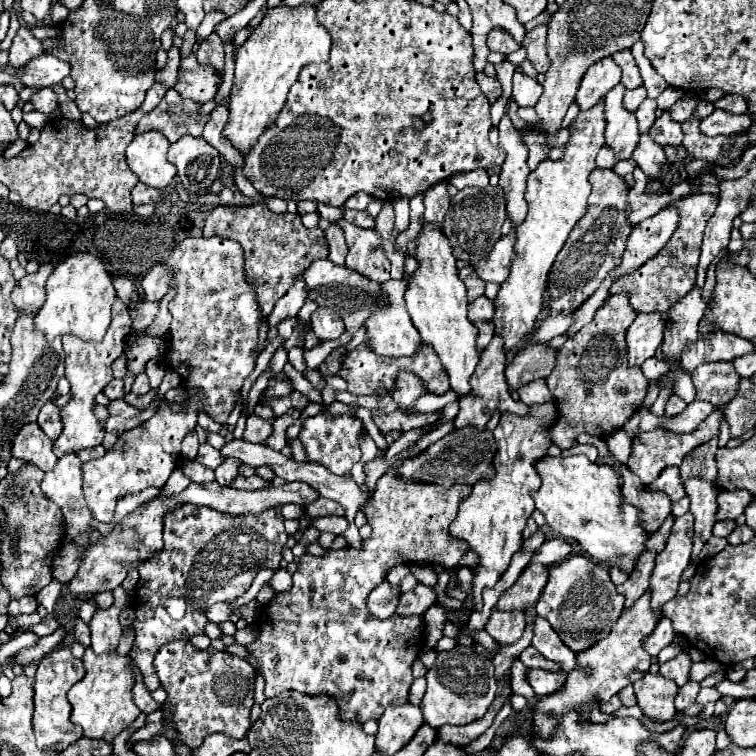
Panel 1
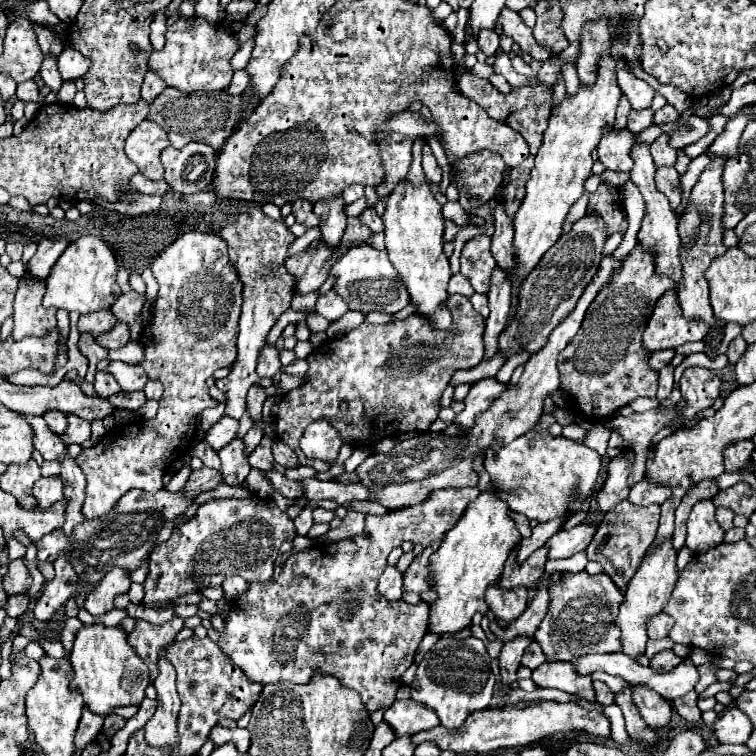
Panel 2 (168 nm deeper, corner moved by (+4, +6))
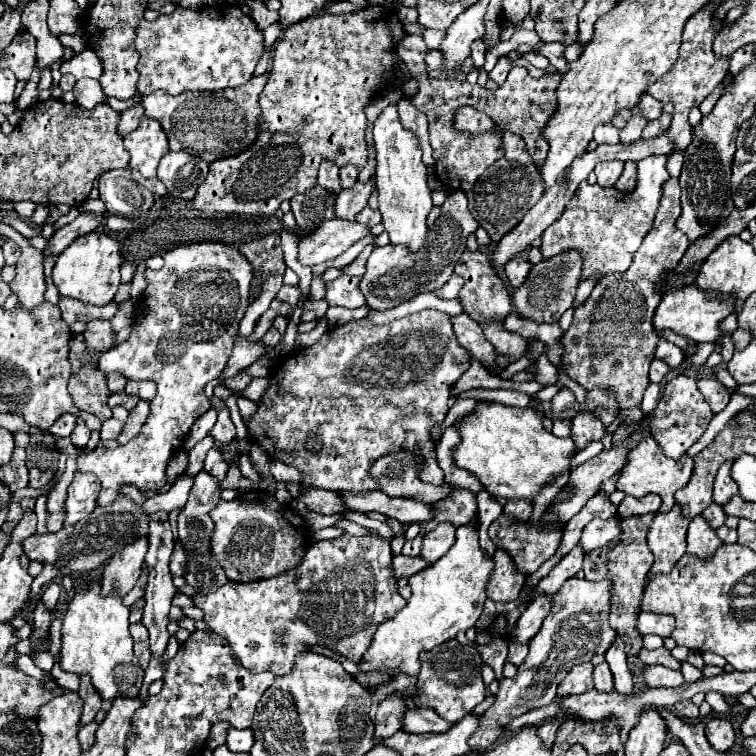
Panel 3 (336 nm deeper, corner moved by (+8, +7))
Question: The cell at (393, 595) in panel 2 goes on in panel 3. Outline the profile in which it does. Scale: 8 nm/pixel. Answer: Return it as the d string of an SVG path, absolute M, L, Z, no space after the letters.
M394 555L394 559L392 559L392 567L394 567L394 575L396 575L396 577L412 577L414 573L420 573L422 569L430 567L430 563L424 561L422 557Z

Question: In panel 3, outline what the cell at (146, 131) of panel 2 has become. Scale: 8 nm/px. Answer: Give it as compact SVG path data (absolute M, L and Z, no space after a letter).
M146 115L140 117L138 129L134 129L132 133L128 133L124 137L124 147L130 153L130 167L138 169L144 177L156 177L156 167L158 167L160 159L170 151L168 149L168 139L166 139L166 133L164 133L162 125L156 119L150 119Z

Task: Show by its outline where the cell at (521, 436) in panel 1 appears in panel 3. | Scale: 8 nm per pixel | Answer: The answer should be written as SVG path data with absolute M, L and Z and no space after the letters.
M472 519L468 525L456 529L456 543L434 565L408 579L412 597L394 617L378 625L368 653L358 663L360 673L386 673L398 669L410 677L420 673L420 653L450 641L458 631L468 631L476 625L482 605L486 601L486 585L492 575L494 561L486 559L478 545L478 523Z

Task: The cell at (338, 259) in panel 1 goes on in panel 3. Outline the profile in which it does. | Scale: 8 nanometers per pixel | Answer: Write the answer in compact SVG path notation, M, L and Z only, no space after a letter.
M324 159L320 163L320 171L318 171L318 183L324 185L324 189L332 189L334 193L340 193L340 183L338 183L338 165Z

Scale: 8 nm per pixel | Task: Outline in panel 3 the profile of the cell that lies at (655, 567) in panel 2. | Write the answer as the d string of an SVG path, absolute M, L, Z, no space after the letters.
M676 503L670 511L658 511L648 529L648 547L654 553L654 565L648 579L656 573L670 573L676 561L686 553L686 529L690 519L680 513Z

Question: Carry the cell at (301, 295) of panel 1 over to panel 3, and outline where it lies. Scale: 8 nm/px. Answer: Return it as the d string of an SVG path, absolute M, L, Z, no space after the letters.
M346 219L324 221L324 225L320 225L312 235L300 241L298 261L302 265L314 267L318 263L336 259L340 253L344 253L348 247L352 247L366 235L370 235L370 229L356 221Z

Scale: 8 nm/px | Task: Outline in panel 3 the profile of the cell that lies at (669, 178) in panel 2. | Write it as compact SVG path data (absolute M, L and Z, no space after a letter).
M668 179L664 183L664 193L654 225L634 253L630 269L626 273L612 273L612 277L602 277L586 303L574 311L572 325L564 333L566 353L562 357L562 367L566 375L584 389L610 387L616 393L622 409L638 405L642 401L644 389L650 383L648 365L654 359L654 349L658 343L652 317L662 297L662 293L656 291L656 285L662 283L664 271L672 269L690 245L688 237L676 229L676 219L680 213L682 207L678 179Z

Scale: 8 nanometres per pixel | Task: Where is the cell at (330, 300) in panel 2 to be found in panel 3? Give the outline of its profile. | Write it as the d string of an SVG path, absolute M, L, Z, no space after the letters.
M342 275L330 283L326 283L326 301L328 305L340 305L348 309L358 309L366 305L366 297L358 287L360 277Z

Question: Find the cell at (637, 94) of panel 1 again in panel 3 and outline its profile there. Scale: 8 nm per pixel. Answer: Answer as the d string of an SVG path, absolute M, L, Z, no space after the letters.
M608 123L608 125L598 125L596 129L594 129L594 141L600 145L600 143L616 143L616 141L620 141L618 139L618 129L612 125L612 123Z

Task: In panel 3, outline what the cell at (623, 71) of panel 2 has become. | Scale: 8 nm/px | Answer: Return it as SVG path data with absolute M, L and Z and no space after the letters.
M642 95L640 97L640 111L646 115L646 117L650 117L650 121L652 119L658 119L660 115L662 115L662 103L660 101L656 101L652 95Z

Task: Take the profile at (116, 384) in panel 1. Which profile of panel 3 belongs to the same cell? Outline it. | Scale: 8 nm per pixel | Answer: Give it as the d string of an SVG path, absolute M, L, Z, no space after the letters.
M110 373L110 375L108 375L108 389L110 389L112 393L124 391L126 381L128 381L128 379L126 379L124 375L120 375L120 373Z

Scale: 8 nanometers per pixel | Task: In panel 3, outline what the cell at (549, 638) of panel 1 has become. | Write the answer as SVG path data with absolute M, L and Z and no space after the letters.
M654 665L644 669L644 681L648 687L680 687L684 683L684 675L682 671L672 671L662 665Z

